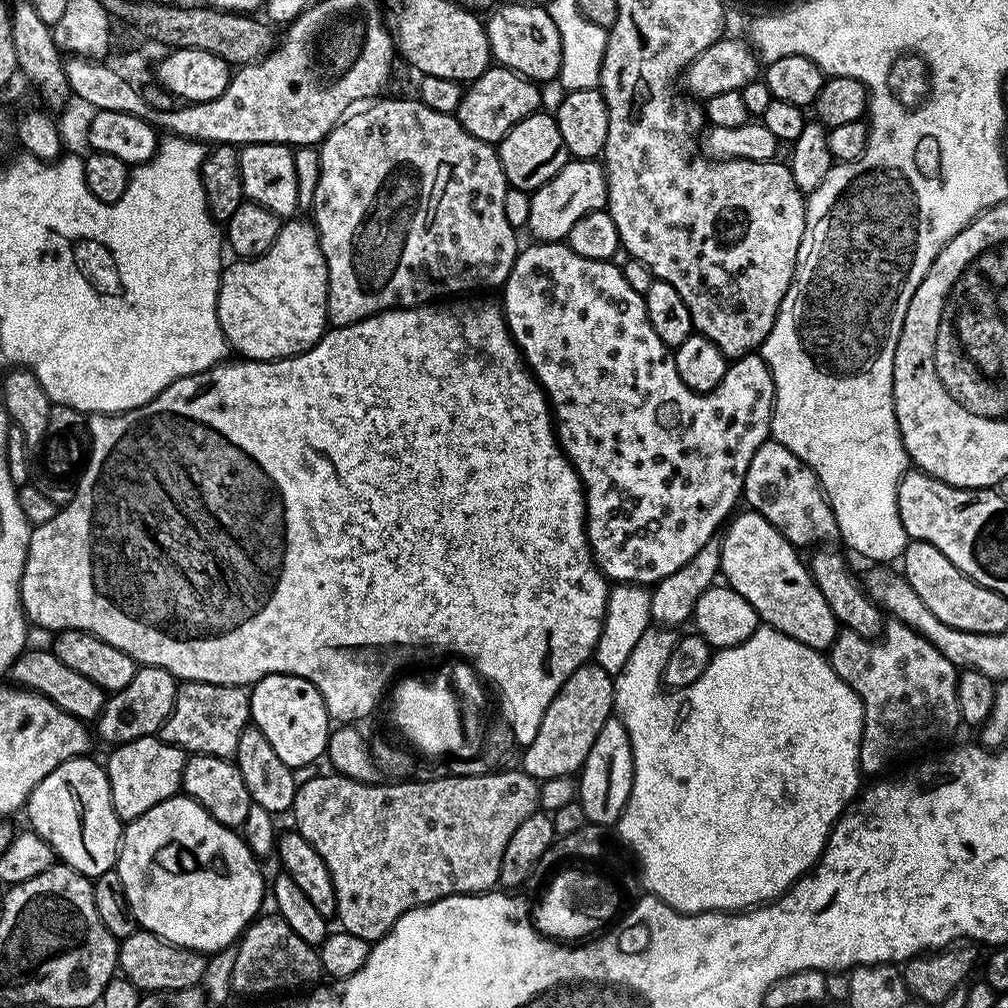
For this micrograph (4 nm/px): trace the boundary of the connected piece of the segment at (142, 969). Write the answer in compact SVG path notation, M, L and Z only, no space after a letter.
M138 930L118 944L119 971L130 982L134 982L134 986L139 988L141 993L197 987L204 979L207 965L205 953L166 942L153 932Z

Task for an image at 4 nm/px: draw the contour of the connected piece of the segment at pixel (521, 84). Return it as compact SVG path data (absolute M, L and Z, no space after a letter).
M489 66L489 68L471 81L463 89L460 104L455 110L455 118L466 131L474 134L482 142L493 146L499 145L500 139L510 131L522 118L541 111L540 92L537 81L520 76L512 68Z

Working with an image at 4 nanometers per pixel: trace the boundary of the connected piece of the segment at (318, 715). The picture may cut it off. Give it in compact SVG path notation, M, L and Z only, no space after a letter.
M271 672L250 688L250 720L266 734L270 746L294 770L323 757L328 750L330 717L322 694L306 678Z

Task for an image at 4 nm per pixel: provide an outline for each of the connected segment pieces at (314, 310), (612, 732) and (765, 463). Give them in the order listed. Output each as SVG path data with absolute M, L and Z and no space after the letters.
M292 218L287 222L281 223L280 233L278 238L274 238L272 249L268 252L263 252L261 256L255 258L240 258L223 269L220 274L220 289L218 290L218 302L216 309L218 310L218 318L220 325L224 331L224 336L228 339L229 345L233 349L236 348L241 357L245 360L284 360L287 356L297 356L303 352L309 352L318 341L324 336L328 323L328 271L326 270L326 258L320 249L320 235L316 233L316 225L309 222L307 219Z
M613 714L606 722L602 722L602 730L598 730L598 738L594 738L594 746L590 746L590 754L586 754L586 762L578 773L578 799L588 823L619 825L620 815L633 786L634 754L630 746L630 734L619 716Z
M774 438L764 441L762 446L750 458L750 470L746 470L742 500L751 511L762 514L790 543L797 546L828 546L839 537L838 522L834 510L828 505L828 495L820 479L786 446Z

